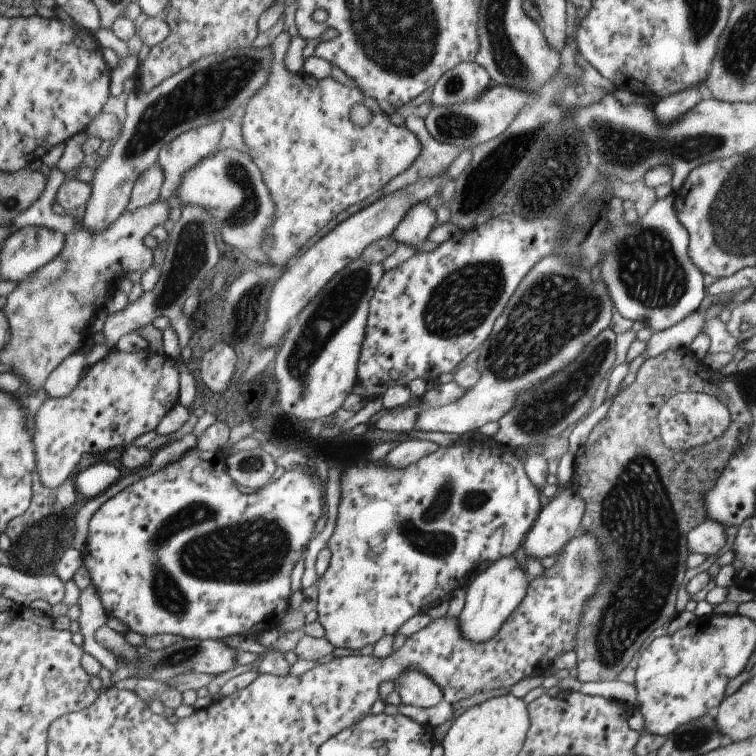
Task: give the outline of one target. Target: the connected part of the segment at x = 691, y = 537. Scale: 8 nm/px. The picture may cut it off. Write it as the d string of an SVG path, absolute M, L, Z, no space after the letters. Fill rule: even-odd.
M706 519L702 524L694 527L687 534L687 546L689 552L699 552L700 554L717 555L717 551L722 543L727 541L725 524Z

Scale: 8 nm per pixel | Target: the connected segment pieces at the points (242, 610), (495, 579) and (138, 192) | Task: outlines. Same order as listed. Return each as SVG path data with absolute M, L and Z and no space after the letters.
M195 447L188 450L177 462L169 463L164 468L160 468L158 472L130 484L122 492L118 492L110 500L106 500L94 512L88 523L88 540L86 540L85 549L82 551L83 566L88 568L88 574L92 578L92 586L98 590L108 618L117 618L127 625L130 631L142 636L173 634L192 640L222 641L224 638L236 635L257 638L264 630L279 628L278 624L287 613L288 599L293 594L290 576L300 560L303 549L314 537L316 522L323 516L326 495L322 496L320 478L316 472L310 472L307 464L302 464L296 470L285 471L280 478L268 482L250 494L242 494L229 476L223 460L224 456L220 452L206 454Z
M510 555L508 558L498 560L496 563L489 564L481 572L472 577L471 582L466 588L464 608L459 614L458 626L460 626L460 636L470 640L470 642L488 642L492 636L496 636L508 620L508 616L520 606L526 597L529 583L526 572L518 566L516 558Z
M156 164L138 176L133 185L132 196L130 196L126 211L132 212L136 208L148 206L148 204L157 201L164 184L164 172L162 170L164 168Z

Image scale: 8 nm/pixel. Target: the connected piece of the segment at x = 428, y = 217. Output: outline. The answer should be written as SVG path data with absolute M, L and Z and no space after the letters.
M418 202L408 210L392 236L398 243L417 248L428 239L436 220L436 212L428 206L428 202Z

